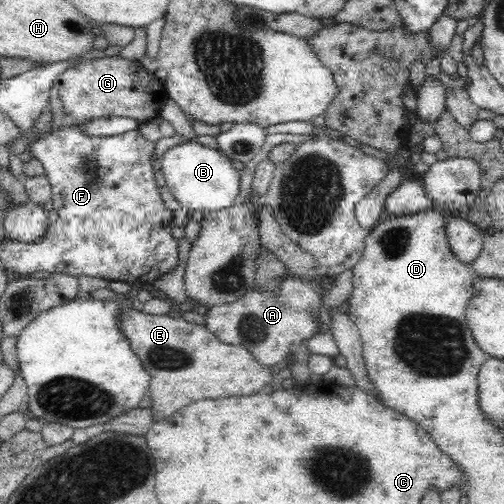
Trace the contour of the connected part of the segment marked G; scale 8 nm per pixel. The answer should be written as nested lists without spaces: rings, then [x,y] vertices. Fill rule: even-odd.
[[[108,56],[77,62],[60,72],[53,82],[54,93],[58,94],[66,114],[74,118],[75,124],[126,116],[144,122],[158,116],[169,96],[164,82],[149,72],[139,62],[122,56]]]

